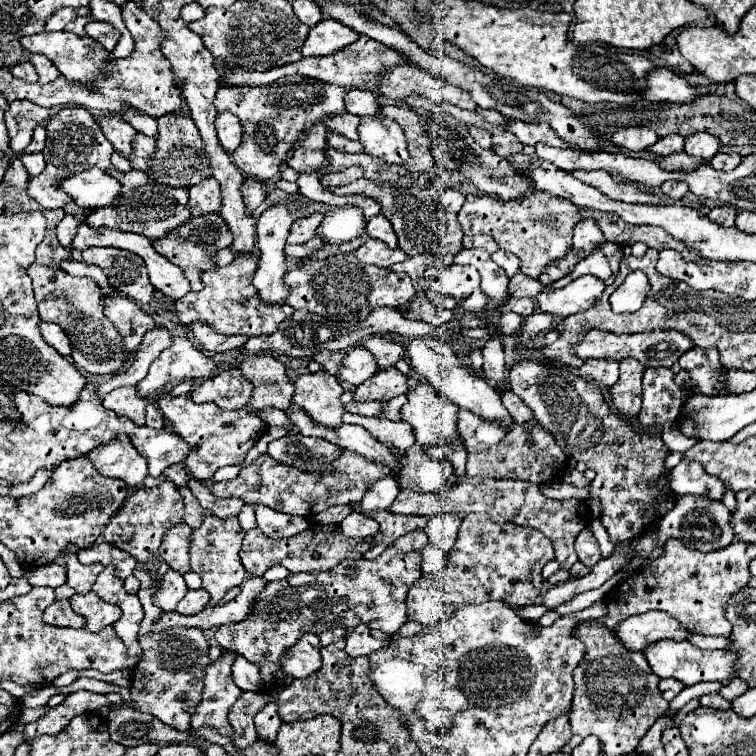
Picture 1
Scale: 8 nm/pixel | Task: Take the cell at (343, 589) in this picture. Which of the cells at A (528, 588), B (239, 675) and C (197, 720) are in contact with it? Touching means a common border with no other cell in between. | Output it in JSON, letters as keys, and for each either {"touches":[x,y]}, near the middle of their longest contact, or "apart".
{"A":{"touches":[406,597]},"B":{"touches":[254,664]},"C":{"touches":[230,650]}}

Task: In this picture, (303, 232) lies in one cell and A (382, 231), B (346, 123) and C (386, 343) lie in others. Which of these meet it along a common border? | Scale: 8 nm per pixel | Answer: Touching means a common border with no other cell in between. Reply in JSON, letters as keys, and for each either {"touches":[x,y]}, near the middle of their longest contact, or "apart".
{"A":"apart","B":"apart","C":"apart"}

